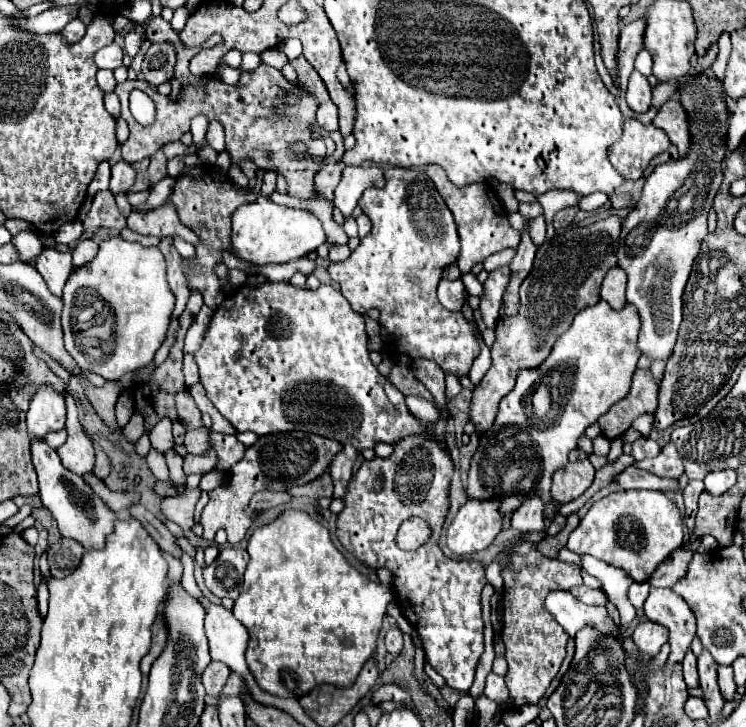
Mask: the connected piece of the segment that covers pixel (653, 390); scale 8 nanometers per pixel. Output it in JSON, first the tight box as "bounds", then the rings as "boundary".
{"bounds":[597,369,657,439],"boundary":[[[637,369],[633,375],[631,391],[625,399],[615,403],[609,413],[601,415],[597,421],[601,425],[601,431],[607,439],[621,437],[643,413],[655,413],[657,409],[657,383],[649,369]]]}

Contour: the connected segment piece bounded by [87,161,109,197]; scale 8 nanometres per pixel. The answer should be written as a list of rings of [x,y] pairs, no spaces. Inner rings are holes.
[[[103,161],[103,163],[99,165],[99,169],[97,169],[97,173],[95,173],[95,177],[93,177],[87,193],[93,197],[95,193],[107,191],[107,189],[109,189],[109,163]]]

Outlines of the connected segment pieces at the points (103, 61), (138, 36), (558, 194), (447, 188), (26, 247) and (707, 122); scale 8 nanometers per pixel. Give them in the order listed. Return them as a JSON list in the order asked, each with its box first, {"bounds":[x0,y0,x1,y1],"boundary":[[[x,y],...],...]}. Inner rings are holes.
[{"bounds":[95,41,123,69],"boundary":[[[113,41],[111,45],[107,45],[107,47],[103,47],[103,49],[97,51],[95,63],[101,69],[117,69],[117,67],[123,65],[123,49]]]},{"bounds":[125,23,145,58],"boundary":[[[143,23],[135,25],[135,27],[133,27],[133,29],[131,29],[125,36],[125,52],[131,58],[139,52],[145,39],[143,33],[144,29],[141,25],[143,25]]]},{"bounds":[537,191,581,239],"boundary":[[[547,191],[543,195],[537,197],[539,199],[539,205],[543,207],[545,211],[545,221],[547,225],[546,239],[553,239],[556,234],[553,227],[553,215],[563,209],[563,207],[573,207],[573,205],[579,205],[581,201],[581,195],[575,193],[575,191]]]},{"bounds":[425,165,521,273],"boundary":[[[429,165],[425,173],[435,183],[435,189],[445,199],[447,207],[451,209],[451,213],[455,217],[457,231],[461,237],[461,253],[457,259],[457,267],[461,273],[469,273],[475,263],[481,263],[485,257],[489,257],[497,251],[517,247],[517,243],[521,239],[519,231],[515,231],[509,225],[507,213],[505,213],[501,201],[497,199],[497,195],[493,193],[493,189],[487,183],[473,183],[469,187],[459,189],[459,187],[453,187],[453,183],[449,183],[445,171],[441,171],[441,167],[437,167],[437,165]]]},{"bounds":[11,231,43,263],"boundary":[[[21,231],[19,235],[15,235],[11,239],[11,243],[15,245],[21,263],[29,263],[31,259],[35,259],[43,251],[43,243],[35,231]]]},{"bounds":[617,71,729,361],"boundary":[[[705,71],[699,77],[689,79],[681,91],[681,105],[685,111],[689,111],[691,121],[691,133],[693,133],[693,145],[689,149],[689,155],[685,159],[679,159],[675,163],[663,163],[655,167],[655,171],[647,177],[647,183],[643,187],[641,199],[633,207],[633,211],[623,219],[621,235],[619,235],[619,247],[617,247],[617,267],[621,267],[627,273],[627,301],[639,309],[641,317],[641,333],[639,333],[639,349],[643,355],[653,359],[667,361],[673,343],[677,339],[677,329],[681,323],[681,311],[683,311],[683,289],[691,275],[693,263],[699,255],[699,245],[703,237],[707,235],[707,213],[713,205],[713,197],[717,193],[717,187],[721,185],[721,175],[725,169],[725,137],[729,127],[729,113],[727,113],[727,95],[723,91],[723,85]]]}]

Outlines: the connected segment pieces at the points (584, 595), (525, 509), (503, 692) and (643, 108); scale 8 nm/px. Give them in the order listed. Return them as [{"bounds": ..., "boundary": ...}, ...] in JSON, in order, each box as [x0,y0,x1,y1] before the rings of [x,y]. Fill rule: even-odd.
[{"bounds":[571,585,607,605],"boundary":[[[585,585],[575,587],[575,589],[571,591],[571,595],[573,595],[575,599],[579,599],[581,603],[585,603],[585,605],[605,605],[605,603],[607,603],[607,595],[605,595],[601,589],[589,589],[589,587],[585,587]]]},{"bounds":[511,495,545,533],"boundary":[[[531,495],[511,517],[511,527],[523,533],[541,533],[545,503],[539,495]]]},{"bounds":[485,673,509,709],"boundary":[[[489,673],[489,675],[487,675],[487,685],[485,685],[485,695],[487,695],[489,699],[493,699],[495,703],[501,703],[501,707],[505,709],[505,703],[507,703],[507,699],[509,699],[509,689],[507,689],[503,677]]]},{"bounds":[625,71,651,113],"boundary":[[[633,71],[627,83],[627,91],[625,91],[625,99],[627,105],[635,111],[635,113],[647,113],[651,107],[651,87],[647,83],[647,77],[641,75],[639,71]]]}]

